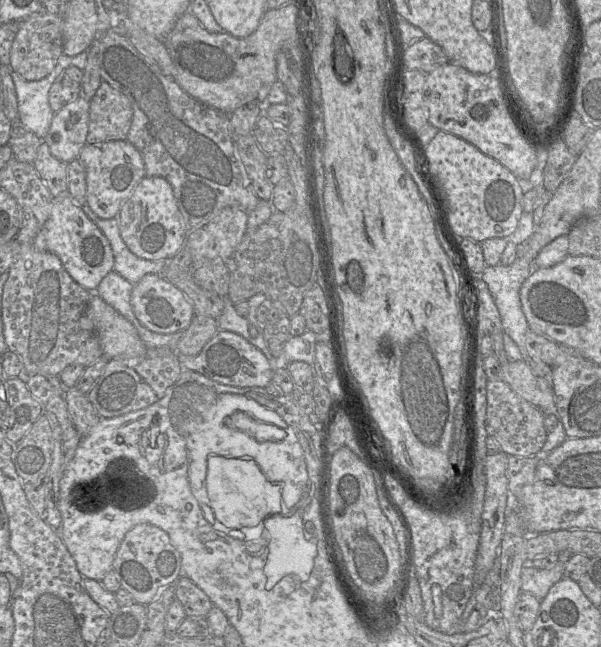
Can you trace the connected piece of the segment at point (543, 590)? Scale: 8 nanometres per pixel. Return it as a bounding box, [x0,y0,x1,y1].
[521,551,572,601]

